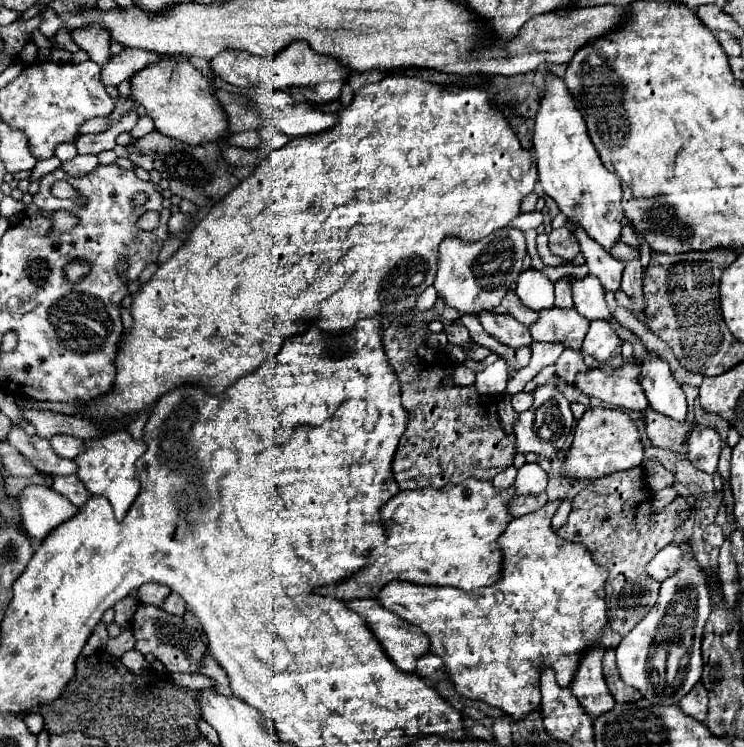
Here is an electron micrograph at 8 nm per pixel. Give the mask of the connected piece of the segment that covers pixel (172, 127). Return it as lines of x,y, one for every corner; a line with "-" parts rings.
163,57
137,71
131,79
131,99
145,107
147,115
155,121
161,133
189,145
219,141
227,135
225,113
211,91
209,79
195,69
187,59

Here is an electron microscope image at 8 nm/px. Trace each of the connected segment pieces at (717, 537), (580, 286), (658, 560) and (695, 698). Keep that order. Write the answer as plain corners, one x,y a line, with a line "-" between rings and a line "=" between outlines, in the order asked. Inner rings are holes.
713,523
713,525
707,525
707,527
705,527
703,541
707,543
707,547
721,547
723,539
725,539
725,535
723,535
723,531
721,531
719,525
=
587,275
581,281
573,279
571,293
573,293
575,309
583,317
587,317
587,319
609,319
611,317
611,313
605,305
605,299
603,299
603,287
597,277
=
667,545
665,549
661,549
649,563
647,563
647,573
649,577
653,577
655,581
663,581
667,577
671,577
677,569
679,569
679,557
683,555
683,551
677,545
=
703,683
695,685
695,689
691,689
691,693
687,693
687,697
683,697
683,701
679,701
679,707
695,717
697,721
705,721
707,717
707,691
703,687

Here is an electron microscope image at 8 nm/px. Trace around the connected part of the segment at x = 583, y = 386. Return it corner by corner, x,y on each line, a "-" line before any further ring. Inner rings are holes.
623,361
623,365
611,373
603,369
577,373
575,389
619,409
643,411
649,407
643,387
639,385
639,361

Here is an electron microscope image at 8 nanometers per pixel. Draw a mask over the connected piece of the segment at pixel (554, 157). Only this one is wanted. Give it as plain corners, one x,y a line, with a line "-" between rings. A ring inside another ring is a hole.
555,73
545,75
543,95
535,113
533,151
539,169
539,185
567,215
567,219
583,227
589,237
605,249
617,243
623,225
621,181
603,167
597,149
591,145
585,119
579,113
573,95

